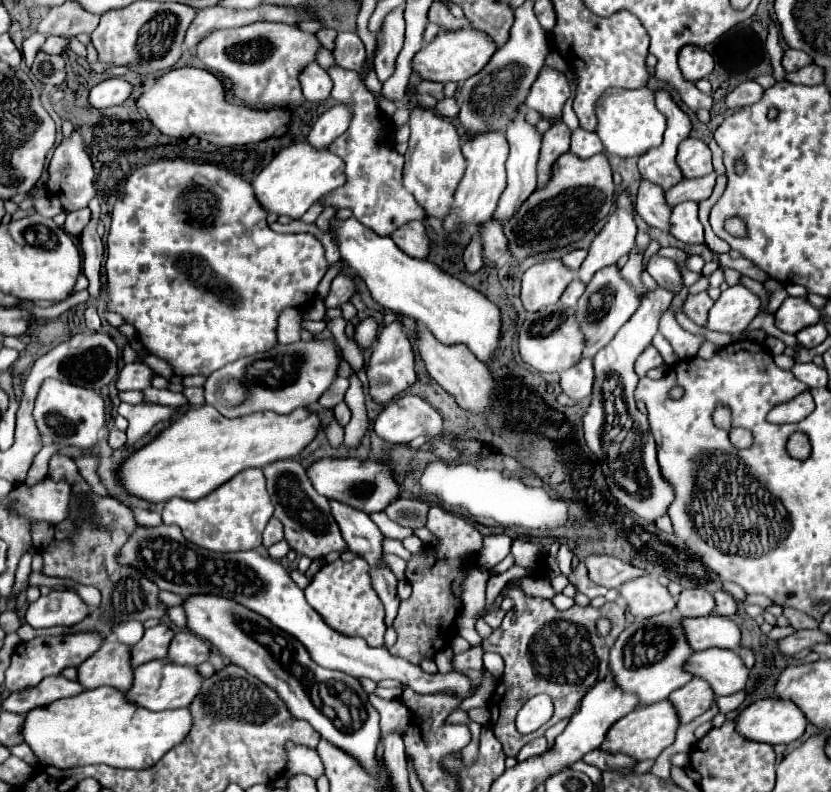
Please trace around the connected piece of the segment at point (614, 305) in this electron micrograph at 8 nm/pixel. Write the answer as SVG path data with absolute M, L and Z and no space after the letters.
M616 264L606 266L600 272L596 272L594 278L590 280L586 292L578 300L578 308L576 308L576 316L578 316L578 322L582 324L582 332L586 332L584 358L592 358L600 348L604 348L614 338L614 334L632 318L632 314L638 310L638 306L640 306L638 294L622 278L620 268Z

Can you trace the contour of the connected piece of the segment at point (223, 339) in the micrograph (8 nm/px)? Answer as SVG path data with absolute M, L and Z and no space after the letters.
M158 160L154 164L138 168L128 180L118 196L112 210L112 224L106 238L106 288L110 294L108 310L124 316L128 324L132 324L138 332L138 340L148 348L150 354L168 360L174 366L176 374L204 374L208 376L216 368L222 368L238 358L264 352L276 344L276 326L278 316L286 306L304 308L316 296L316 286L326 274L328 264L324 258L324 246L316 240L314 234L276 234L266 224L266 212L262 212L260 204L254 200L252 188L240 176L216 168L212 164L196 164L186 160Z

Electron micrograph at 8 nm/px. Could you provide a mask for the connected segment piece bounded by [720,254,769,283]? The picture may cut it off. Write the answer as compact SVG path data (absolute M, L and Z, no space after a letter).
M722 254L722 256L720 256L720 264L722 264L723 267L735 269L742 275L748 276L761 283L769 279L769 276L765 272L743 257L732 259L728 254Z

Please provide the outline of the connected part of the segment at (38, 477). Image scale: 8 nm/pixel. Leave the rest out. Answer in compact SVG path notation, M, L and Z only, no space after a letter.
M46 444L46 446L34 456L34 462L32 462L30 470L28 470L28 476L26 476L24 484L34 486L34 484L38 484L38 482L44 480L46 470L48 470L48 460L50 460L50 456L52 456L58 448L60 448L60 446L56 446L56 444Z

